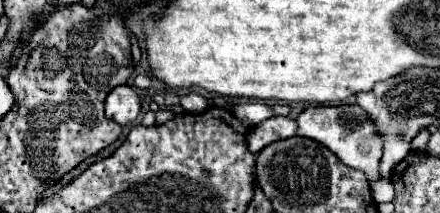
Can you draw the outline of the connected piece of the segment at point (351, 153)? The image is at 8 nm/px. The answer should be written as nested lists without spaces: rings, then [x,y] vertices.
[[[338,105],[338,107],[308,107],[298,115],[298,135],[314,139],[328,147],[344,165],[354,169],[362,169],[369,182],[381,179],[379,173],[380,157],[382,157],[382,137],[378,137],[378,129],[368,113],[360,105]]]

